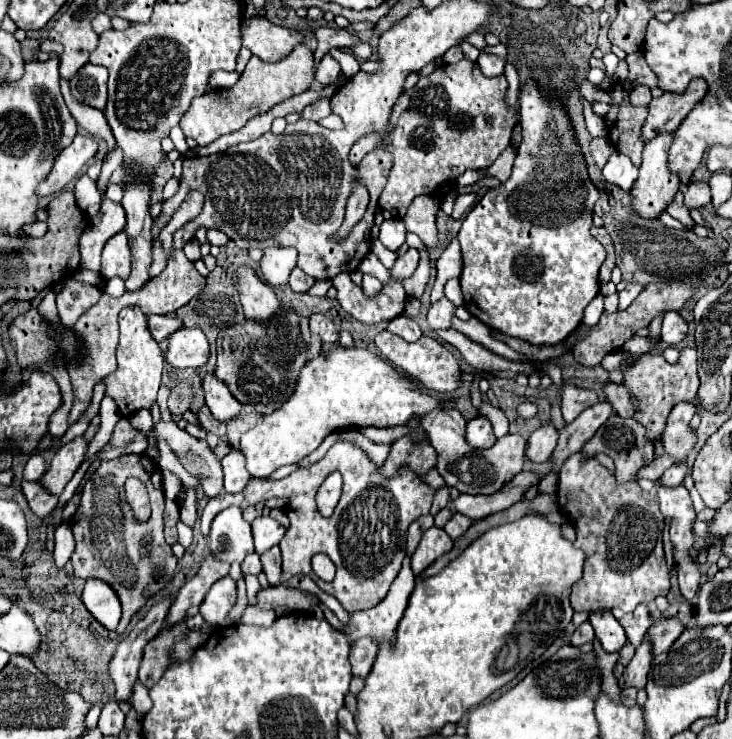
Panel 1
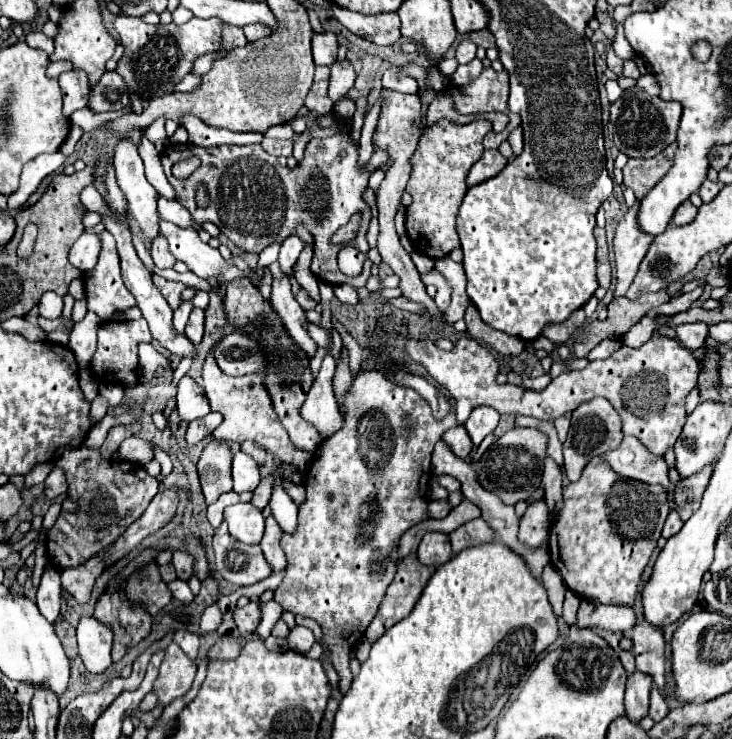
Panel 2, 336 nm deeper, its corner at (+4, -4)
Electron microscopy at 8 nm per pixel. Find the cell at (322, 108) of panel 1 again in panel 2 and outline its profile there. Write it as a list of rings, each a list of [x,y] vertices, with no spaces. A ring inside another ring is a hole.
[[[349,61],[331,65],[331,83],[329,83],[329,99],[339,101],[355,83],[355,69]]]

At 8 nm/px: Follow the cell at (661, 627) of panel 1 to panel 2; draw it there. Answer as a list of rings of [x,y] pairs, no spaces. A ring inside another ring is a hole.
[[[635,671],[627,677],[627,693],[625,693],[625,711],[633,721],[641,721],[649,711],[649,693],[653,681],[651,675]]]

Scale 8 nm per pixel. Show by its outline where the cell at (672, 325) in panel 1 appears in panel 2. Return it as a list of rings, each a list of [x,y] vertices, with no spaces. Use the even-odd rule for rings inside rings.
[[[683,323],[683,325],[675,327],[677,339],[689,351],[695,351],[695,349],[699,349],[705,343],[707,331],[709,331],[709,327],[705,323]]]

